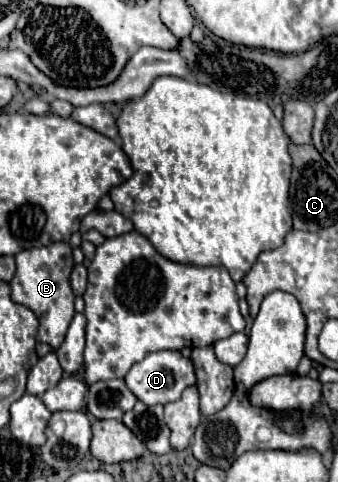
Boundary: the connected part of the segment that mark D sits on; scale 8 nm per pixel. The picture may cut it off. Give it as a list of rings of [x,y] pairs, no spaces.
[[[153,351],[143,361],[135,363],[129,373],[125,375],[127,387],[135,393],[139,401],[145,405],[157,405],[157,403],[169,403],[181,397],[183,389],[195,383],[193,363],[191,359],[185,359],[179,351]]]

